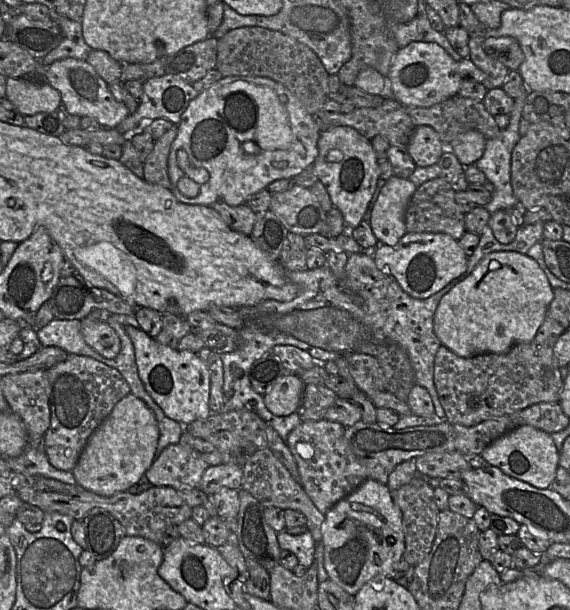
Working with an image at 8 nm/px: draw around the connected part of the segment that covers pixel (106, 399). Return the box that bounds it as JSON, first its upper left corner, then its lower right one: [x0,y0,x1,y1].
[43,354,131,471]

